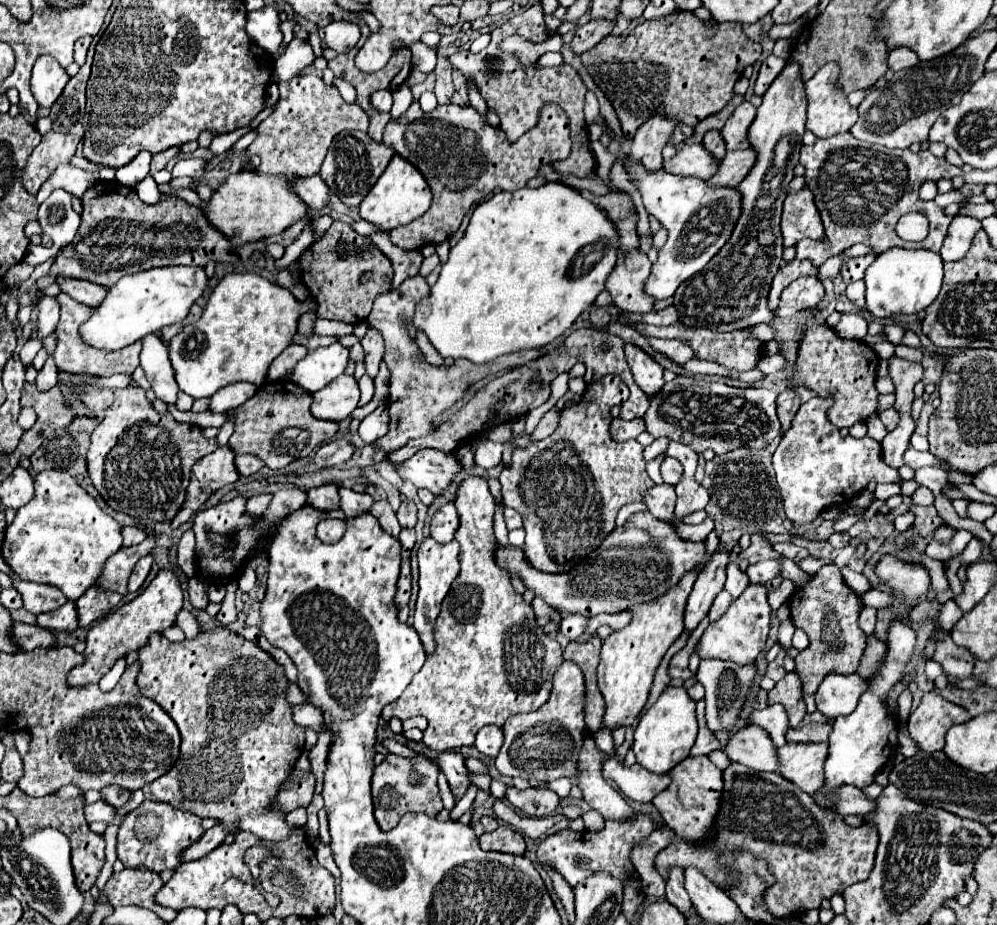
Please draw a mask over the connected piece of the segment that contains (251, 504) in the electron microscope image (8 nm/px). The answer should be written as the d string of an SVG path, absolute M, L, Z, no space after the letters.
M270 493L252 495L252 497L248 499L248 505L246 505L246 509L248 509L248 513L250 513L250 515L254 515L254 517L260 517L260 515L262 515L262 513L268 509L270 501L272 501L272 495L270 495Z

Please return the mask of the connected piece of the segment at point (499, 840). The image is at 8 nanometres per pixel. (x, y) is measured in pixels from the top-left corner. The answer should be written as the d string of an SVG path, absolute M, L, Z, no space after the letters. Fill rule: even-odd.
M500 825L492 833L484 833L480 837L480 847L484 851L502 851L502 853L512 853L512 855L524 855L526 841L522 833L514 831L508 825Z

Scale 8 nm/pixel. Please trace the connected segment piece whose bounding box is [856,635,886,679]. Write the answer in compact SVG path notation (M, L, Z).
M868 635L866 637L866 649L864 655L860 659L860 667L858 667L858 675L862 675L864 679L870 679L878 667L878 663L882 661L886 653L886 645L876 637L876 635Z

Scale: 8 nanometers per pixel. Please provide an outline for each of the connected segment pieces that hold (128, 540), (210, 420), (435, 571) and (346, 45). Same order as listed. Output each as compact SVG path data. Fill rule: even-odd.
M124 527L122 529L122 535L124 535L124 547L130 547L130 545L138 545L146 539L148 531L146 529L140 529L140 527Z
M168 404L167 410L174 415L174 419L182 419L180 423L192 423L192 425L200 425L200 427L222 427L222 423L226 421L226 415L222 413L214 413L214 411L202 411L202 413L194 413L194 411L178 411L175 405Z
M426 537L418 549L418 567L420 567L418 587L420 587L420 591L418 591L418 599L416 599L416 611L414 611L414 629L418 631L426 653L432 653L432 649L434 649L432 625L440 613L440 603L446 597L446 593L450 591L450 585L460 571L459 551L460 545L456 539L452 539L452 543L440 545L432 537Z
M334 21L324 31L326 31L326 37L324 37L326 45L336 53L346 53L360 39L360 27L352 21Z

